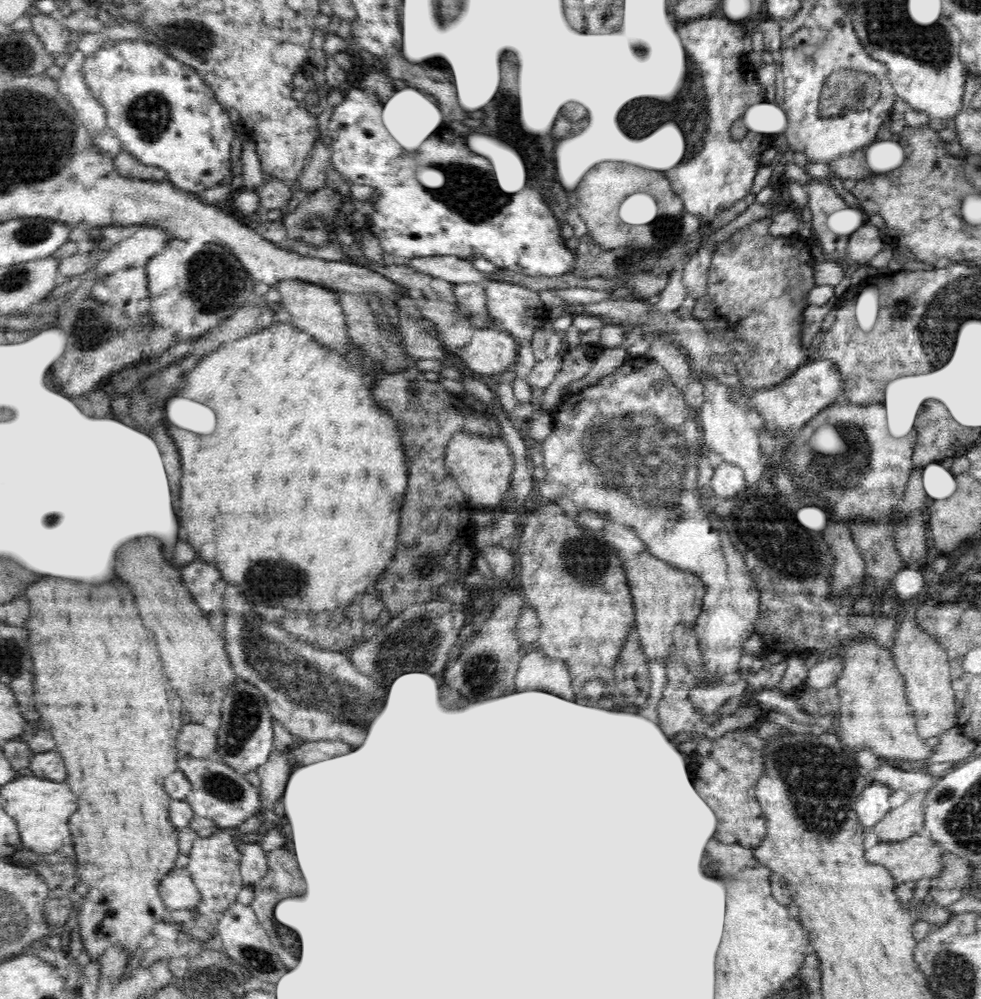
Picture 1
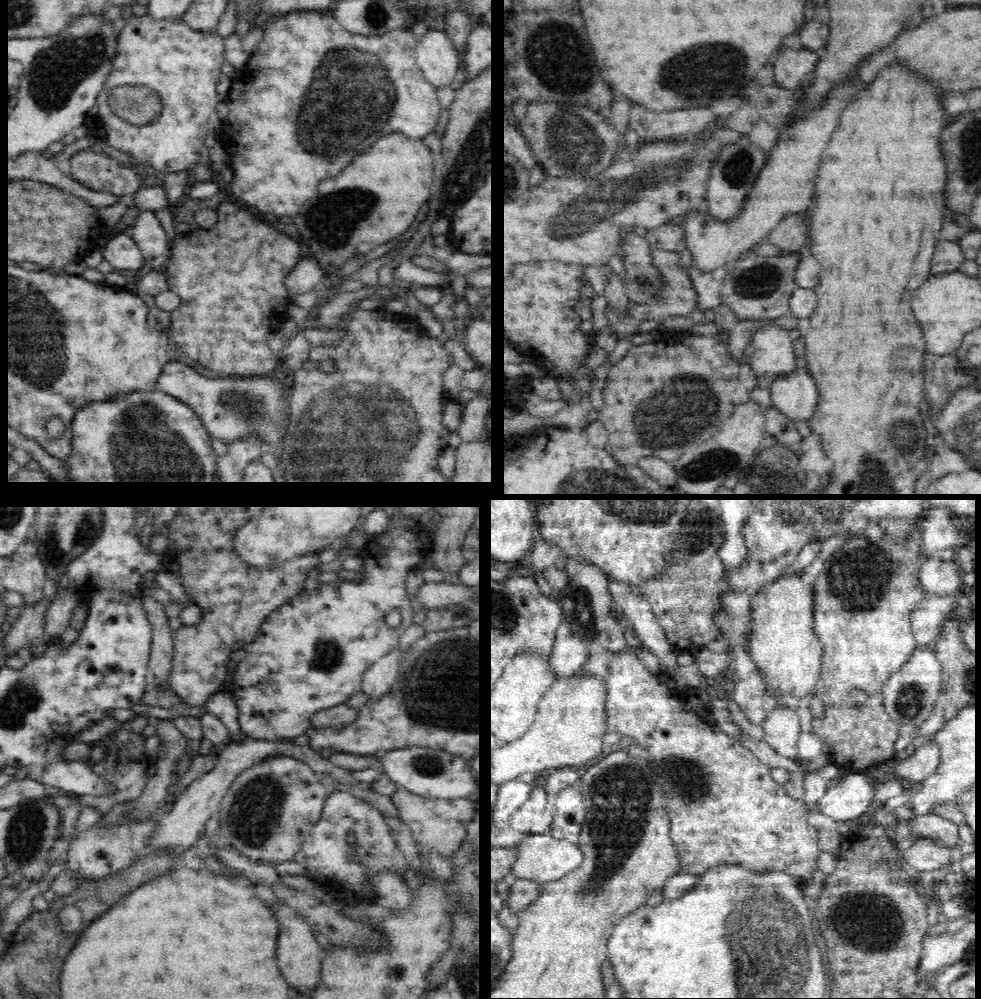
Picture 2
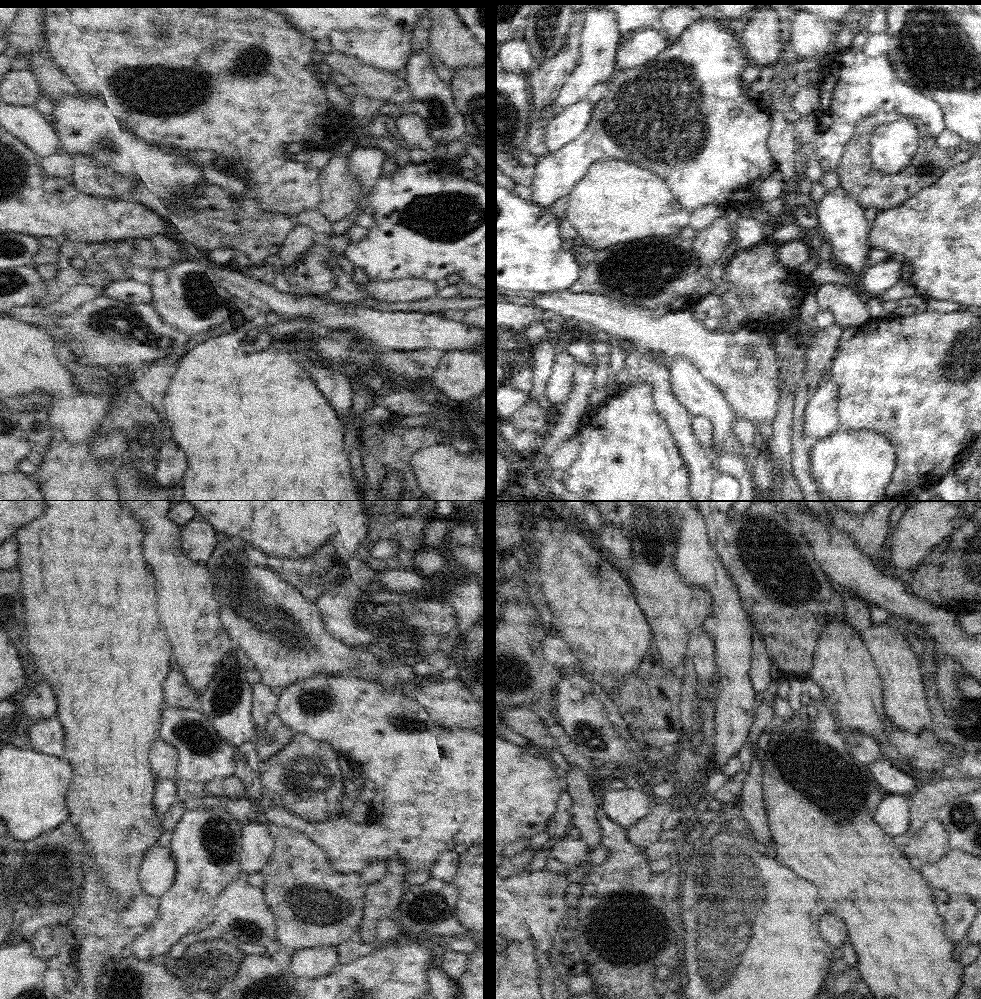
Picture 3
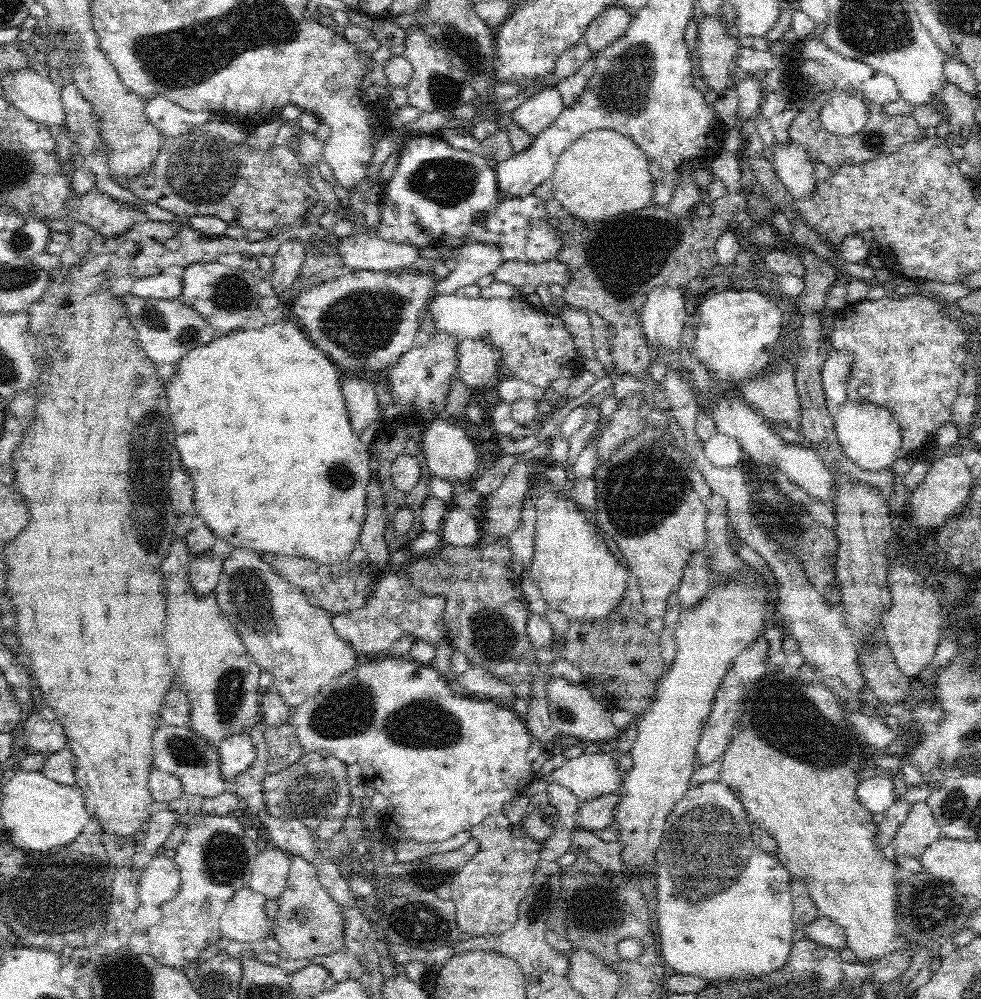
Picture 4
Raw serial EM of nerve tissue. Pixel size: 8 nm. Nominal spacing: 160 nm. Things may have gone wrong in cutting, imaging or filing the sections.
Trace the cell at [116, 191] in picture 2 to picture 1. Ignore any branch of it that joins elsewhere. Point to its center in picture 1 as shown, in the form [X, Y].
[858, 164]

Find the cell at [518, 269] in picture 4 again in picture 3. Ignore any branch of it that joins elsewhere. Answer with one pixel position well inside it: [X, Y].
[674, 335]

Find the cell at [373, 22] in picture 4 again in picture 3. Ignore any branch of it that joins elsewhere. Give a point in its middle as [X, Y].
[374, 83]

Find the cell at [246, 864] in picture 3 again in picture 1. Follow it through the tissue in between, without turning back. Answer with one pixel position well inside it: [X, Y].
[253, 865]

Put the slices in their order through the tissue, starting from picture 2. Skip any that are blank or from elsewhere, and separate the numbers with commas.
2, 1, 3, 4

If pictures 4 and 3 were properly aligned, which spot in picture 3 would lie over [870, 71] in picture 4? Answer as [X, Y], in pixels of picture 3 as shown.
[921, 90]

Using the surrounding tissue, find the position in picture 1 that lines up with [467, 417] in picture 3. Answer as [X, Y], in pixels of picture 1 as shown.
[483, 391]

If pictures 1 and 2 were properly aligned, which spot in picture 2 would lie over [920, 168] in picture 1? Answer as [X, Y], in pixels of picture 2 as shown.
[66, 176]

